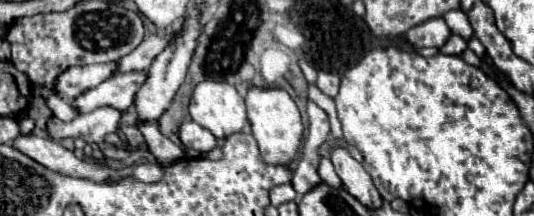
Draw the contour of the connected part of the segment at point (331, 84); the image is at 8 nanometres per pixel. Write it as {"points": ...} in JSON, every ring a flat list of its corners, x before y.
{"points":[[319,72,317,88,327,96,335,96,339,92,339,76,331,72]]}

